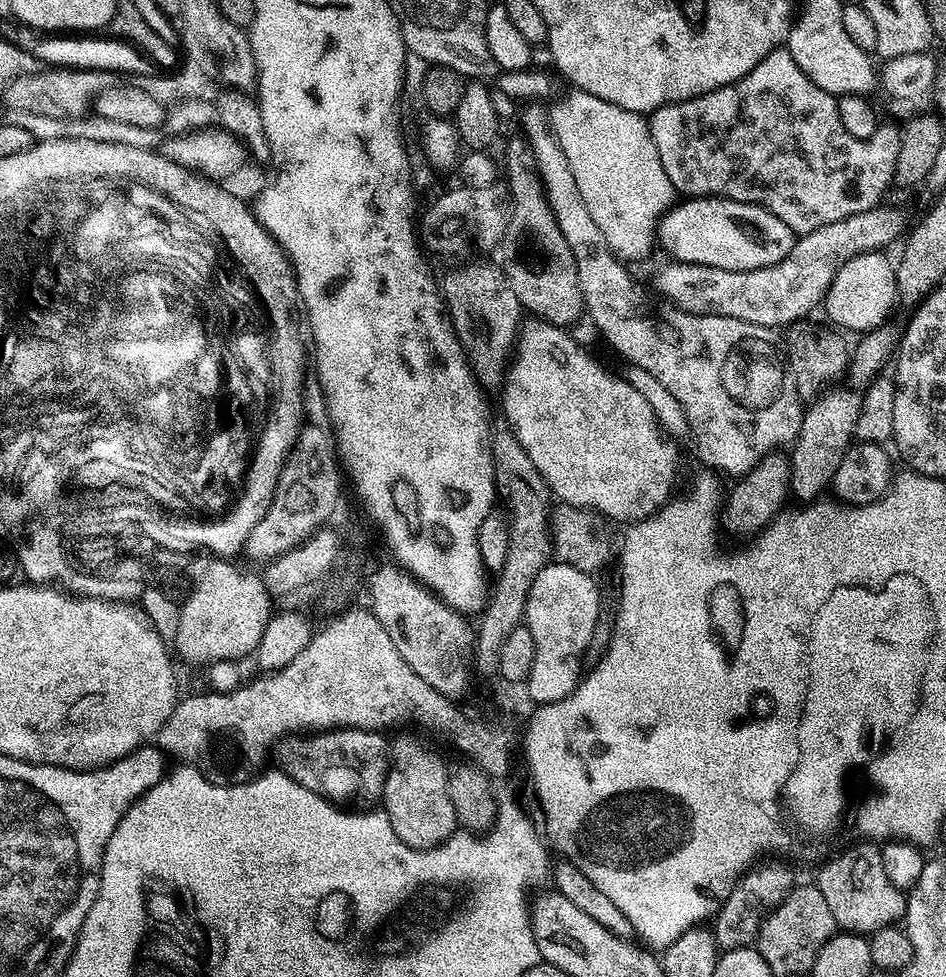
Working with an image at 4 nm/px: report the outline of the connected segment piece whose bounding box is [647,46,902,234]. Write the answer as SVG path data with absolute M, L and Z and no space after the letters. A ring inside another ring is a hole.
M787 47L775 48L750 74L746 74L741 80L735 80L733 84L722 86L713 92L702 94L698 98L680 100L676 104L664 104L647 117L648 129L652 135L654 146L658 150L658 158L662 158L662 170L666 170L666 178L670 178L673 189L677 193L685 192L688 198L707 198L719 196L725 200L736 200L739 204L756 204L766 209L770 214L777 216L786 226L790 226L793 234L803 234L818 230L818 226L830 226L830 222L838 222L838 218L850 218L850 214L862 214L862 210L870 210L881 203L884 191L892 184L892 170L896 166L898 150L900 149L900 138L902 135L899 127L892 124L881 123L870 134L870 138L854 138L854 134L846 131L842 126L842 118L838 118L837 97L831 96L822 86L810 82L804 71L793 62Z

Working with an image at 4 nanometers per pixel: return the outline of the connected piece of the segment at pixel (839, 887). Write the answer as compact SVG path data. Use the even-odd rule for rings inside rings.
M860 842L848 849L842 856L832 859L818 874L817 888L822 890L822 896L829 904L837 927L851 935L869 936L878 929L897 925L907 915L907 897L905 893L891 885L890 878L883 871L880 848L870 842Z

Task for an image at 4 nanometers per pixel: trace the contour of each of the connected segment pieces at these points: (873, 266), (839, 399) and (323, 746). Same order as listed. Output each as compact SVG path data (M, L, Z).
M883 251L867 252L850 258L850 262L846 262L842 270L838 270L822 305L823 311L828 311L827 319L837 329L849 328L855 334L863 334L885 323L893 315L892 307L895 309L898 304L896 270L893 261L888 261L884 256L887 255Z
M834 387L821 391L809 403L813 404L804 408L800 432L790 448L792 462L792 487L790 492L793 497L819 497L823 493L820 491L831 485L835 471L839 469L839 463L842 462L843 455L846 454L849 445L853 443L858 414L862 410L864 397L859 391L855 392L852 388Z
M337 728L308 734L303 738L290 738L279 747L279 767L288 775L289 780L306 786L311 795L321 796L340 806L368 810L381 803L384 779L387 778L390 767L386 740L384 744L380 736L383 735L376 730Z

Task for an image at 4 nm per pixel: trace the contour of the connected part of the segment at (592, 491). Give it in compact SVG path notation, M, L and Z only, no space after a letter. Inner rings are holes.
M532 318L529 321L528 325L525 323L519 329L518 339L514 344L514 355L506 369L502 385L504 416L508 419L507 427L516 433L522 450L526 450L526 454L530 454L530 462L534 462L534 466L540 471L544 481L548 483L549 493L557 501L571 504L579 509L586 509L589 505L599 505L604 511L612 512L613 516L653 516L664 504L668 503L673 495L672 479L676 476L676 456L672 453L671 446L660 437L662 430L656 416L652 413L652 407L646 402L646 398L642 398L642 394L638 394L638 390L627 378L607 372L584 349L585 345L578 342L571 331L565 330L558 324L547 324L544 320Z

